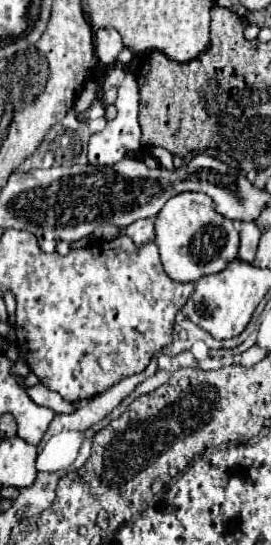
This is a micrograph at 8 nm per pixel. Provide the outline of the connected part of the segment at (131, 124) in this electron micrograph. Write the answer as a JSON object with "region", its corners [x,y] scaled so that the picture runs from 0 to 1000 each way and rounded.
{"region":[[[476,132],[454,147],[454,154],[439,158],[439,180],[424,187],[432,198],[432,217],[395,224],[395,231],[365,242],[343,246],[328,253],[328,297],[351,305],[410,305],[432,301],[439,294],[454,294],[476,279],[506,279],[520,272],[513,253],[520,253],[520,239],[513,239],[513,224],[506,224],[506,198],[513,198],[513,161],[506,161],[506,147],[498,139]]]}

